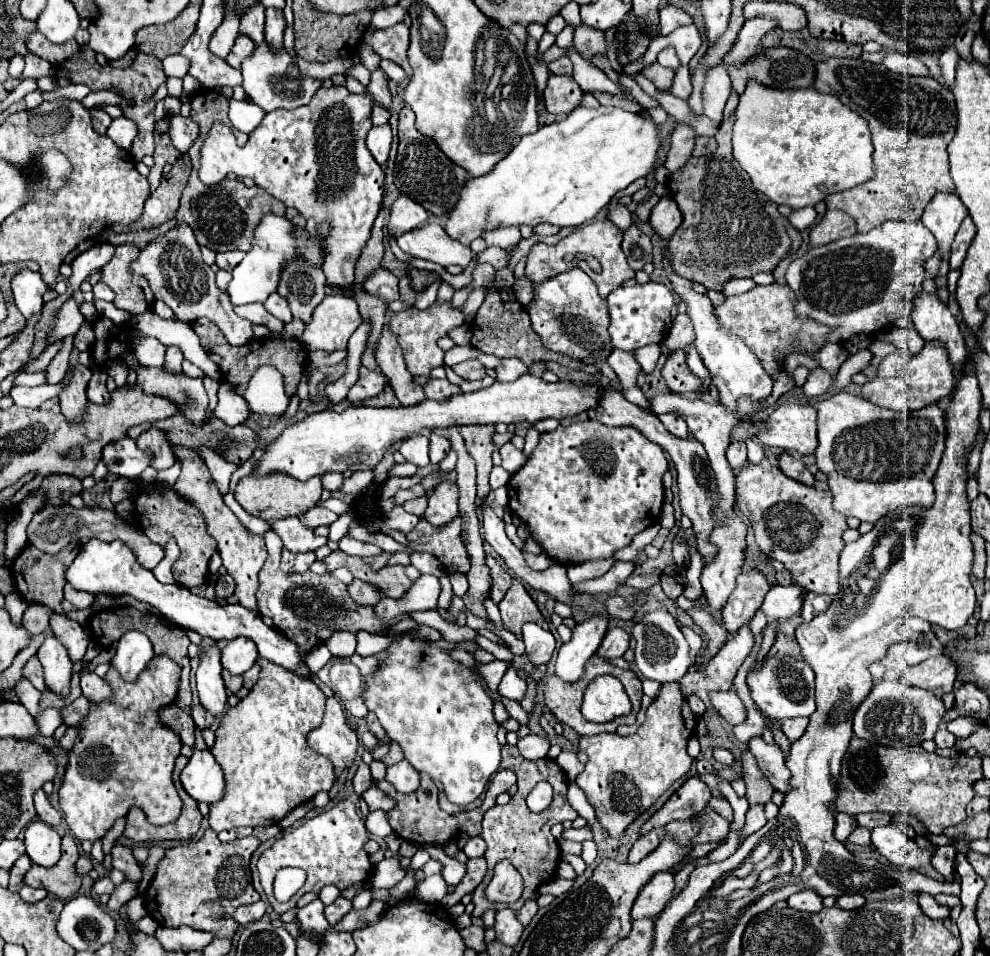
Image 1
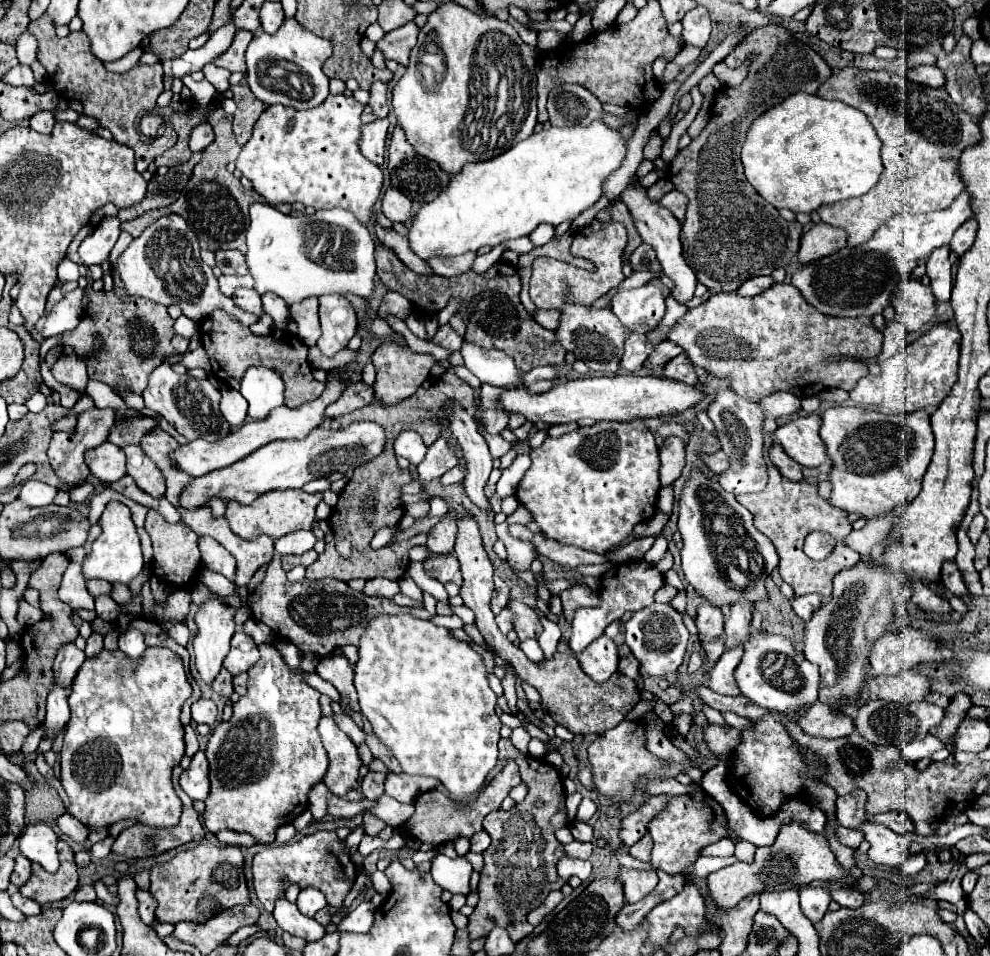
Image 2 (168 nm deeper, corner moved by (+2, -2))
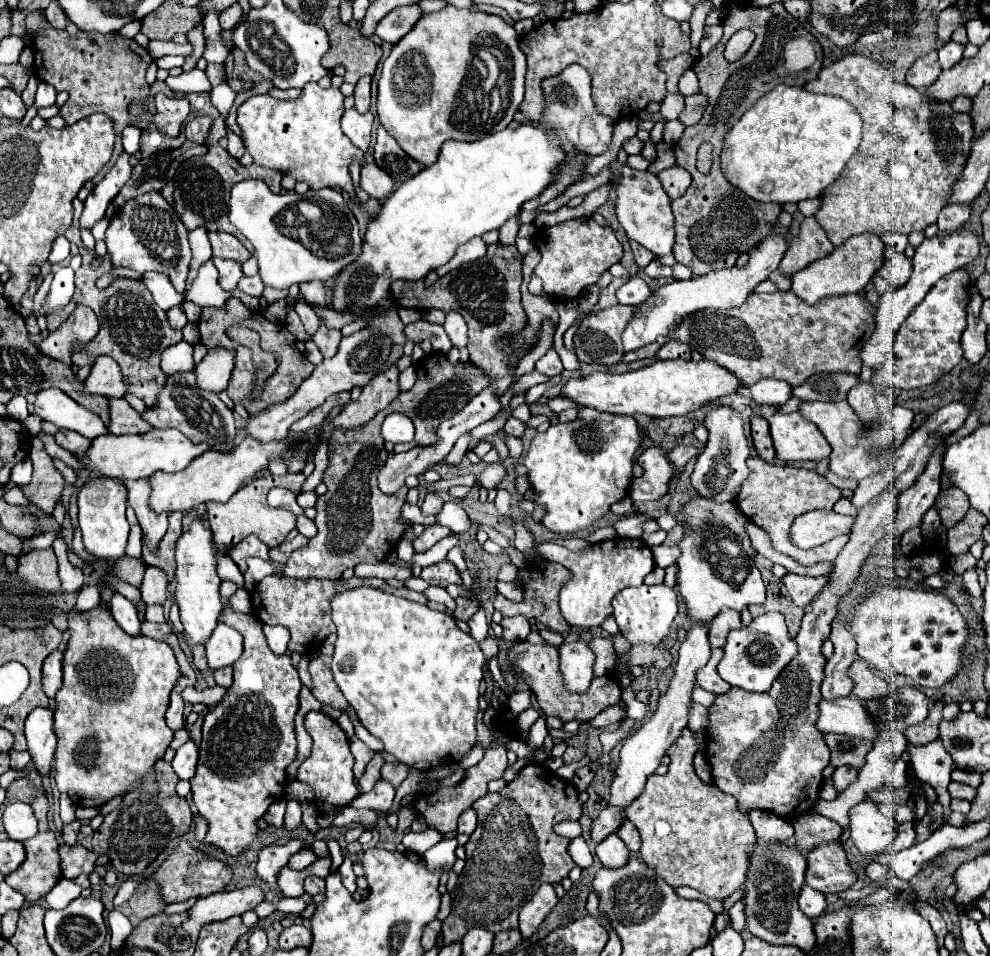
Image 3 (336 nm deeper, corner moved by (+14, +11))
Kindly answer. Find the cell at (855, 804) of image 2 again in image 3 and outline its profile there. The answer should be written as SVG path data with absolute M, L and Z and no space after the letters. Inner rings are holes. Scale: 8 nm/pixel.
M849 766L835 768L831 780L833 780L833 786L837 788L837 792L843 792L845 788L849 788L849 784L853 784L853 780L857 780L857 770L849 768Z

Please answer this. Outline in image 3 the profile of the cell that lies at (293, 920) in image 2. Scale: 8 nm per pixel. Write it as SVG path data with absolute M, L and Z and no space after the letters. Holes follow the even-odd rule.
M295 838L293 842L289 842L289 844L285 844L285 846L269 844L269 846L265 846L265 848L259 852L257 874L259 874L259 878L261 878L273 892L279 892L279 888L277 888L277 872L287 866L289 858L303 848L303 843L304 840L301 838Z

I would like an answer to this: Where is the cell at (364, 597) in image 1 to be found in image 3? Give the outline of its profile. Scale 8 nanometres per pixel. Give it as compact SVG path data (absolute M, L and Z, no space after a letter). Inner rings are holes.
M389 562L357 564L355 576L361 576L361 578L383 578L383 580L395 578L395 580L405 582L407 578L411 578L411 568L399 568L399 566L393 566Z

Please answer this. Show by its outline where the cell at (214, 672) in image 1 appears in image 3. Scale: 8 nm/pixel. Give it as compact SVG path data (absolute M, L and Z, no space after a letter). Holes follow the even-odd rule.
M195 520L191 528L177 540L177 582L175 602L181 610L181 622L185 628L183 634L189 646L205 644L213 628L219 624L219 616L225 608L225 598L219 594L221 578L215 572L215 548L211 542L211 530L207 528L205 520Z

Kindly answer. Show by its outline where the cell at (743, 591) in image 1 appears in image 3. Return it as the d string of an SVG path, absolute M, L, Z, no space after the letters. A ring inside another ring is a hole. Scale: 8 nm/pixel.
M727 608L725 612L717 614L713 618L713 622L709 622L709 642L711 648L721 648L725 646L725 638L731 630L741 628L741 614L733 612L731 608Z

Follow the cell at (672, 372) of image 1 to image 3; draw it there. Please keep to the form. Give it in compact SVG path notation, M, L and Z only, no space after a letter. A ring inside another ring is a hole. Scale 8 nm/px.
M669 340L661 346L661 350L657 352L657 360L673 360L673 358L681 358L681 360L689 360L691 358L691 350L687 344Z

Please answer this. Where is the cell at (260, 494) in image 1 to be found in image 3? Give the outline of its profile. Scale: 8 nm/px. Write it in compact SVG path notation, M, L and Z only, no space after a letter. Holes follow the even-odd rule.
M301 472L299 474L285 474L285 476L273 476L273 474L269 474L269 476L255 478L249 484L245 484L225 504L213 504L213 502L205 504L207 506L207 522L209 522L209 528L213 532L215 546L221 552L225 552L229 546L241 542L249 534L257 534L267 546L279 546L285 540L285 536L295 528L297 516L291 514L291 512L287 512L287 510L275 510L275 508L271 508L267 504L267 494L275 486L281 486L281 488L291 490L293 494L299 494L303 482L305 482L305 474L301 474Z

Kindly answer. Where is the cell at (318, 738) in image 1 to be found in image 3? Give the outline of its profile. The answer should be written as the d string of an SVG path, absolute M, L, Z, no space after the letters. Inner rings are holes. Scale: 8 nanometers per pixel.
M309 712L305 716L305 728L313 738L313 750L311 750L311 756L299 766L297 780L309 782L313 786L313 790L317 794L315 806L319 812L327 812L331 808L341 808L341 806L349 804L359 794L359 790L353 782L355 780L353 756L349 752L349 740L347 740L345 732L339 728L339 724L335 720L331 720L323 712Z

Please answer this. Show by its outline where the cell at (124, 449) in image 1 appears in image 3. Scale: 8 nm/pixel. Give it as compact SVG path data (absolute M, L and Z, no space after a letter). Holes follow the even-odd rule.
M63 430L63 432L55 434L55 442L61 448L65 448L71 454L77 454L77 456L83 456L89 450L89 444L91 444L89 438L81 436L79 432L73 432L73 430Z

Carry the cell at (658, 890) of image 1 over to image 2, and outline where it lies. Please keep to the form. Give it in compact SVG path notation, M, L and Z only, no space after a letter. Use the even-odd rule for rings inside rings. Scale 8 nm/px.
M627 867L619 869L619 881L623 885L625 899L629 903L637 903L645 895L649 895L659 883L655 871L637 871L637 869L627 869Z

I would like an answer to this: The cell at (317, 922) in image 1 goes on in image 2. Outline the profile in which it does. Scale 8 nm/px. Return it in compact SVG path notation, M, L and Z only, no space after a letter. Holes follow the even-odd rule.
M307 887L307 889L301 889L301 893L299 893L299 897L297 897L297 907L301 909L301 913L305 913L305 915L309 915L309 917L313 917L319 909L323 909L327 905L327 901L325 901L325 897L317 891L317 889L313 889L313 887Z

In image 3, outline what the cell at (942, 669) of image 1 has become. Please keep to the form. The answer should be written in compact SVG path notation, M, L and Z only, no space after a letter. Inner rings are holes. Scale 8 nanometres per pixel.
M855 660L853 666L849 668L849 676L855 682L853 694L857 694L863 700L881 698L881 696L891 694L887 680L881 678L873 668L869 668L869 664L865 664L865 660Z

